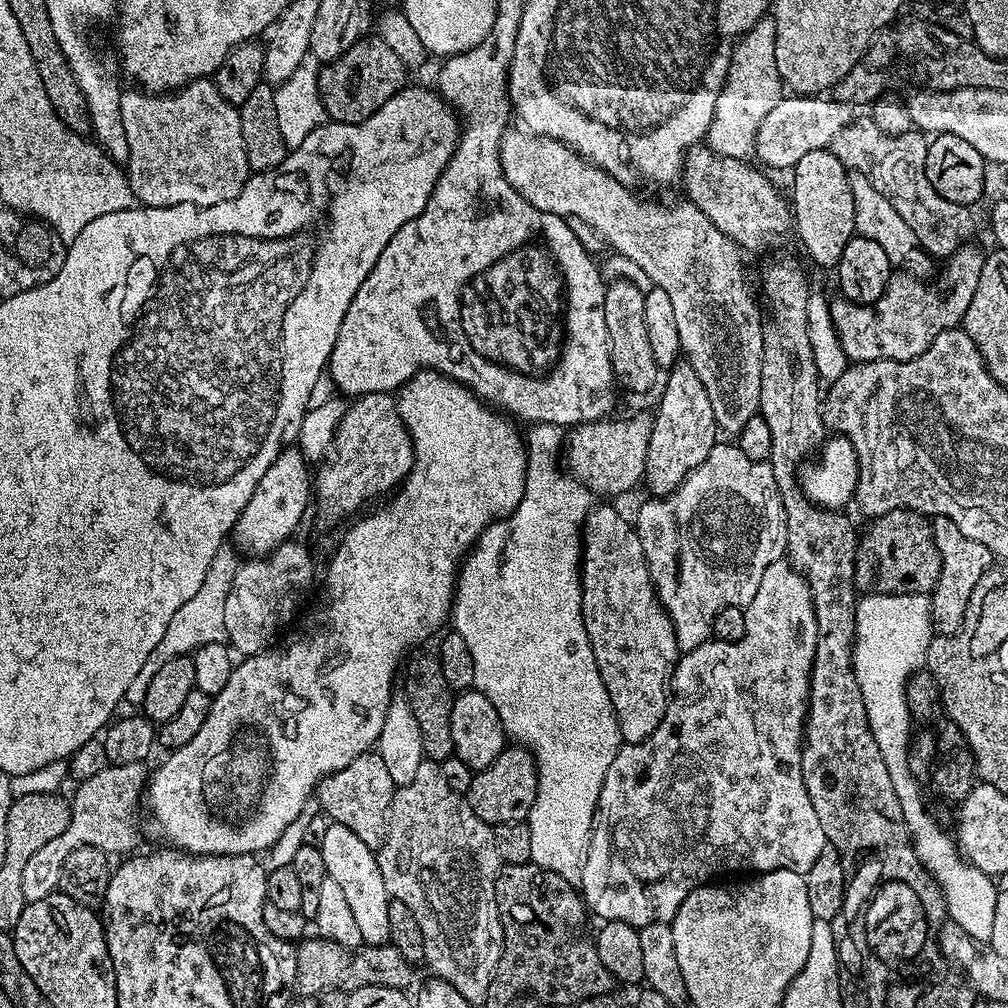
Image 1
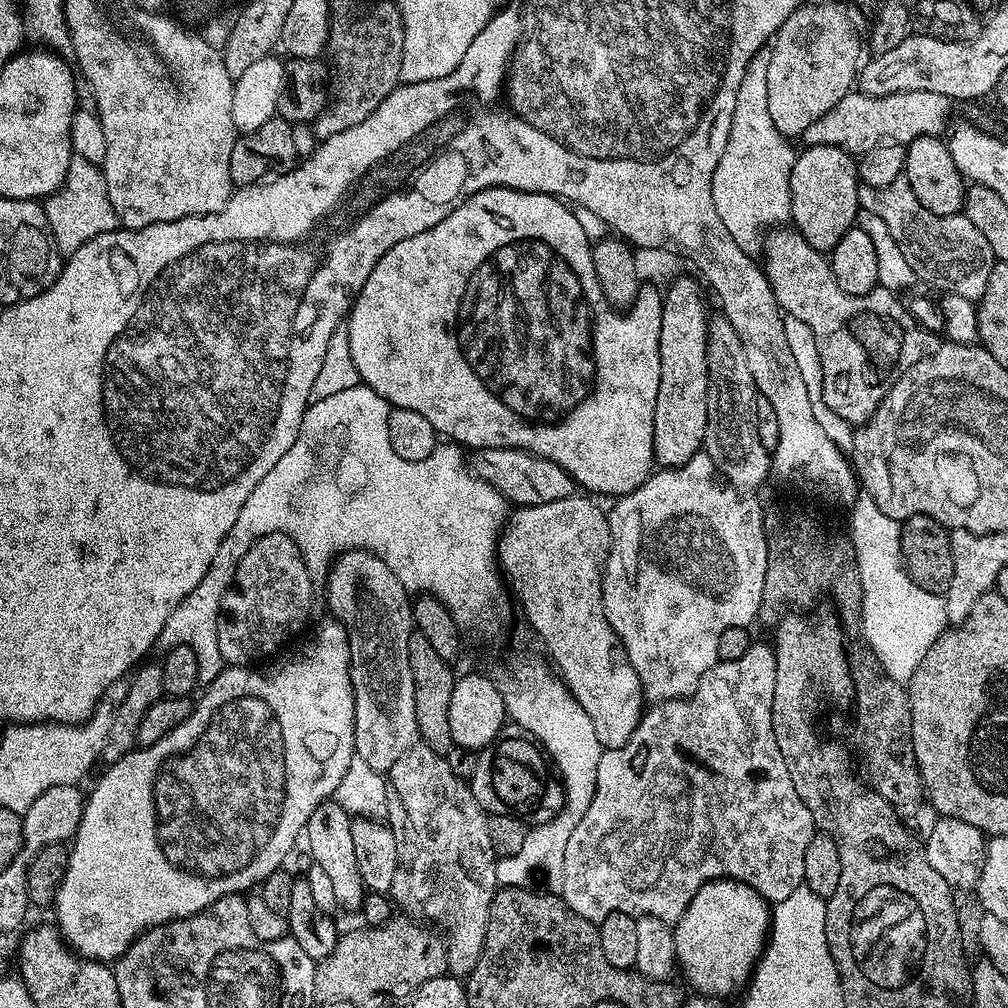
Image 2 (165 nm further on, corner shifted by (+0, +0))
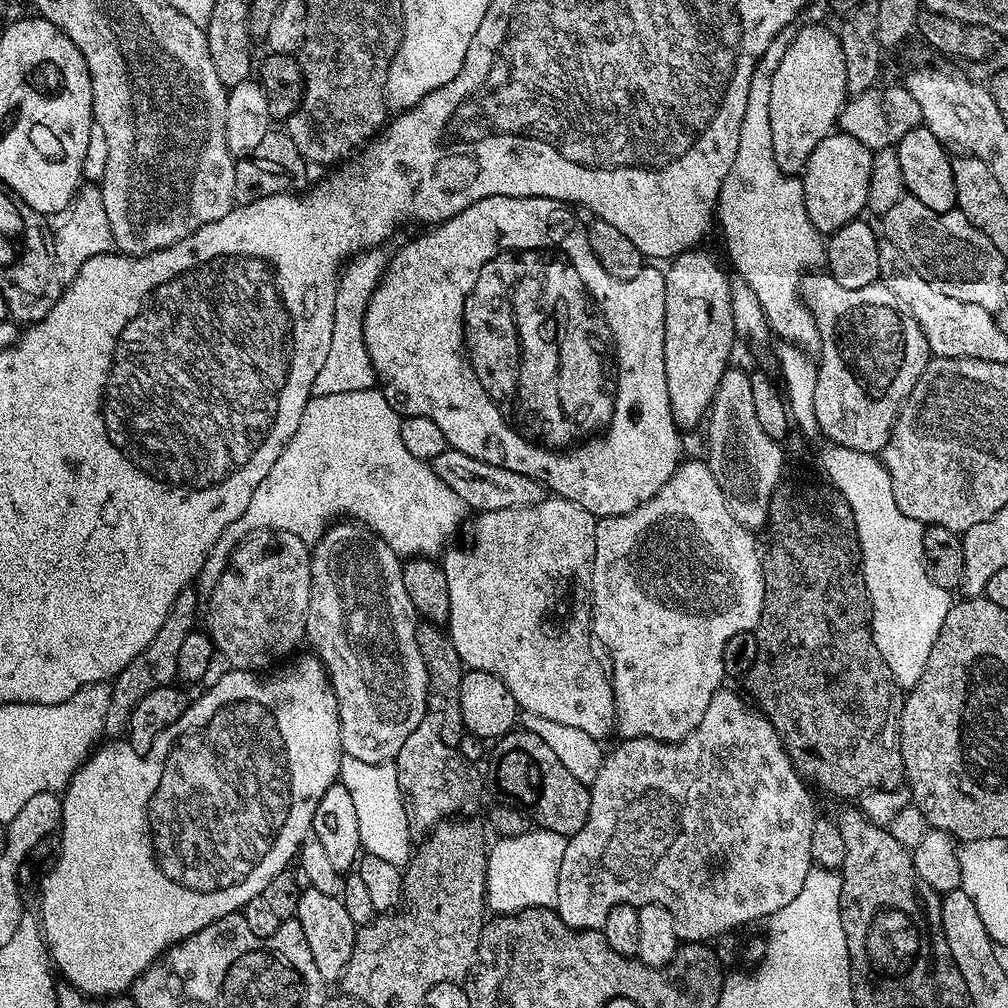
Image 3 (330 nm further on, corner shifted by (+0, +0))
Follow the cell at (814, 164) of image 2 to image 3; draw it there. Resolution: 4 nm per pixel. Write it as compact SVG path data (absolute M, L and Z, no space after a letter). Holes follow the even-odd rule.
M839 130L822 138L822 142L814 146L814 154L810 154L806 162L802 179L807 213L810 214L812 225L821 234L838 231L867 209L872 154L873 149L866 147L858 138L847 136Z

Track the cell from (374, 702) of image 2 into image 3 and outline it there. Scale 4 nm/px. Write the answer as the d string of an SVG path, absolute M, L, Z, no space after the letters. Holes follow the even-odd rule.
M359 522L344 523L348 524L333 523L311 549L312 581L304 635L316 647L314 654L323 662L336 695L343 755L367 764L386 764L395 761L402 742L410 738L428 711L428 675L416 637L418 617L402 582L401 557L372 529Z

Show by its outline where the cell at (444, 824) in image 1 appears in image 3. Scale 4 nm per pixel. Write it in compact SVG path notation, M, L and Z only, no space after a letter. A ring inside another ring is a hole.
M425 718L418 722L418 727L411 732L410 738L402 742L395 758L398 786L404 793L404 803L413 825L427 829L441 820L451 817L464 804L468 796L468 784L464 781L465 765L457 755L457 749L442 742L438 722Z

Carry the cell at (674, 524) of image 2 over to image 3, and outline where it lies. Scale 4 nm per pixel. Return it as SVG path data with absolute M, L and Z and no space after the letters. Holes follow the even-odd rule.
M703 459L681 463L675 474L660 485L657 492L646 502L642 502L634 510L621 516L601 516L596 521L596 553L592 563L590 581L590 632L602 647L608 651L612 659L610 679L612 693L616 703L615 731L625 740L660 740L663 742L679 742L690 735L702 722L702 714L710 706L710 698L721 691L725 683L722 650L726 650L726 642L734 638L734 634L751 632L756 627L764 605L764 561L761 549L756 549L757 533L750 528L743 528L732 517L726 498L714 482L714 474Z

